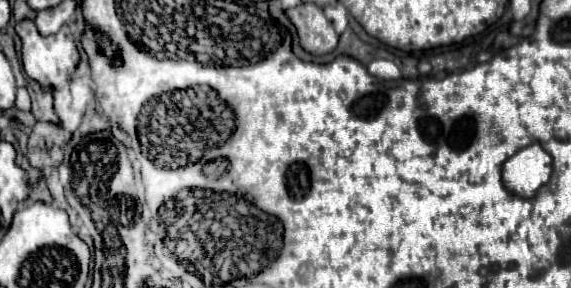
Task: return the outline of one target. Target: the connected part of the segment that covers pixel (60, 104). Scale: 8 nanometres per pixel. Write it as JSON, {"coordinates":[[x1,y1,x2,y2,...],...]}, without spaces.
{"coordinates":[[24,19,22,23,16,25,16,33,22,39,22,63,24,63,24,71,30,79,36,79,42,87,54,87,54,109,56,115,62,123,64,129,68,131,76,131,78,125,82,123,82,113,78,109,72,107,72,97,70,97,70,75,78,63,78,49,72,43,72,33,68,29,68,25,64,25,64,29,60,29,60,33,56,35,48,35,48,37,40,37,40,33,36,33,36,25,32,19]]}

